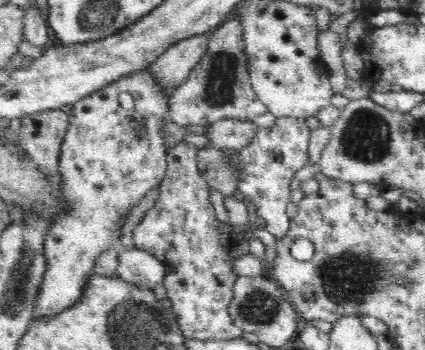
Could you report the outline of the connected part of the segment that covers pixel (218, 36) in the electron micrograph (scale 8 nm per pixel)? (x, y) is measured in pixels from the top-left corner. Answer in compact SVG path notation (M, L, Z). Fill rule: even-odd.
M230 16L210 33L206 52L203 52L198 65L167 99L166 120L180 127L204 126L222 118L253 121L258 115L268 112L251 86L242 30L240 22Z

